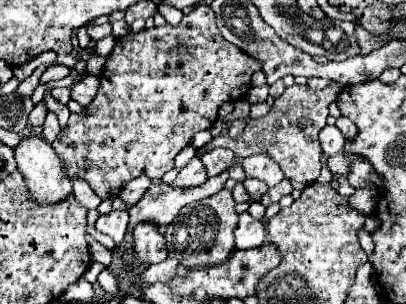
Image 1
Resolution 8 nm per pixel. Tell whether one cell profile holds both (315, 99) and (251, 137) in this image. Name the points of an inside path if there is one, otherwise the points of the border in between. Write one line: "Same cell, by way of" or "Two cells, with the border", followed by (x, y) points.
Same cell, by way of (281, 106)

